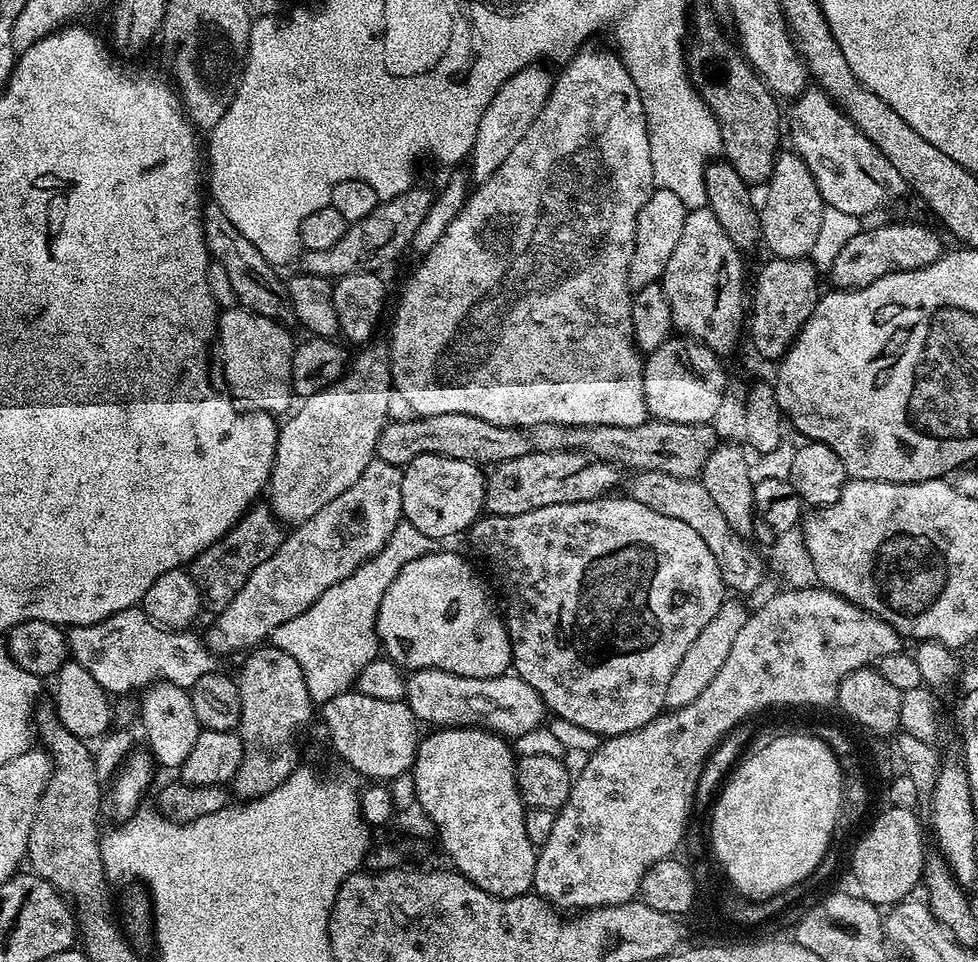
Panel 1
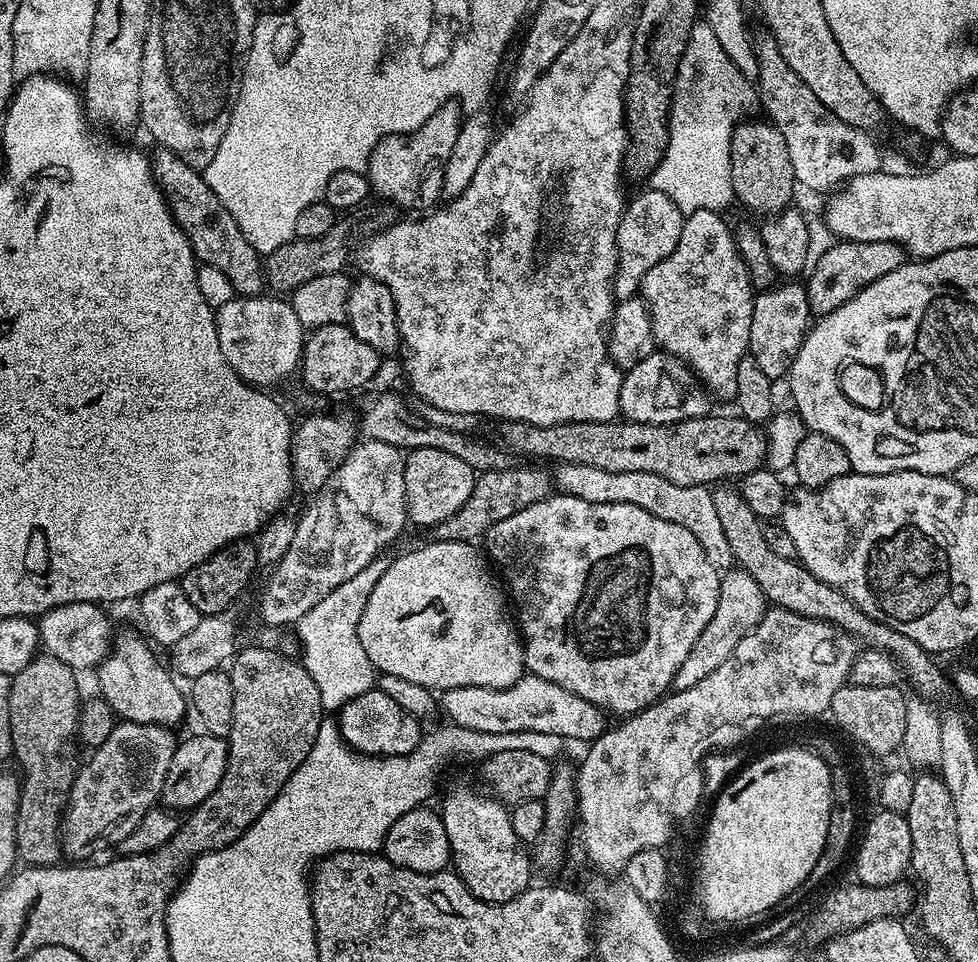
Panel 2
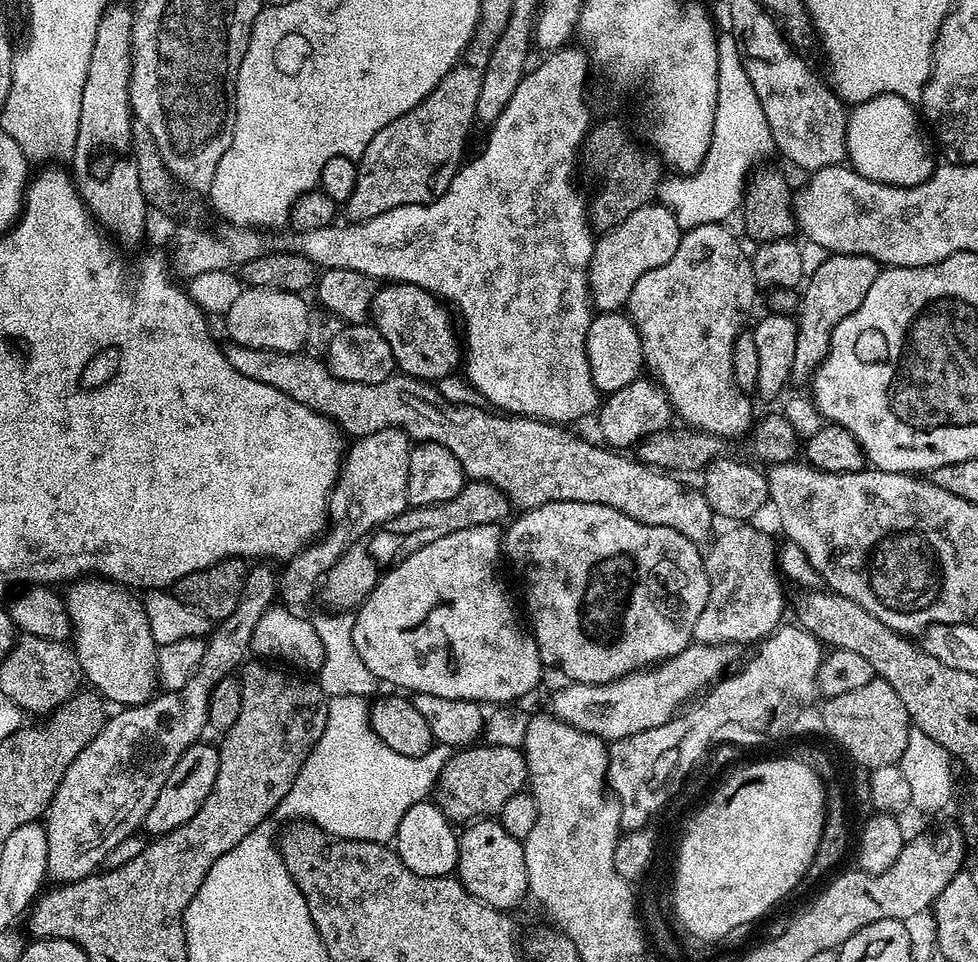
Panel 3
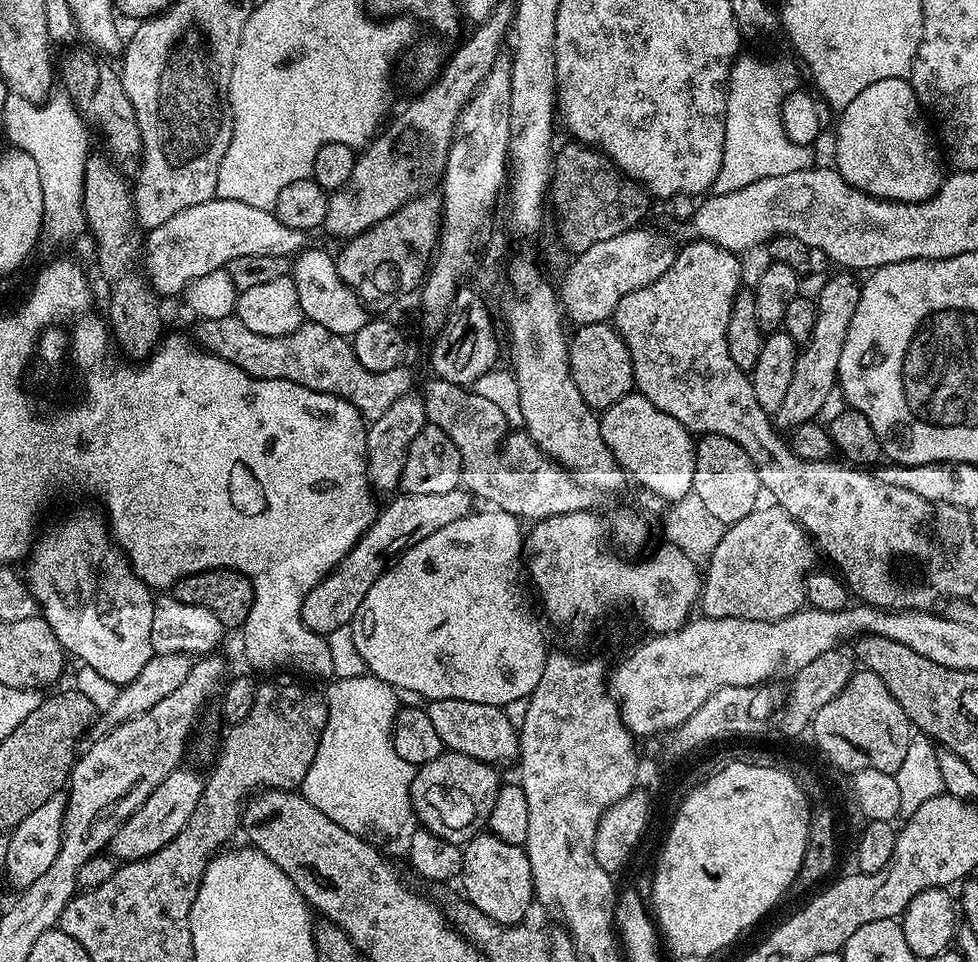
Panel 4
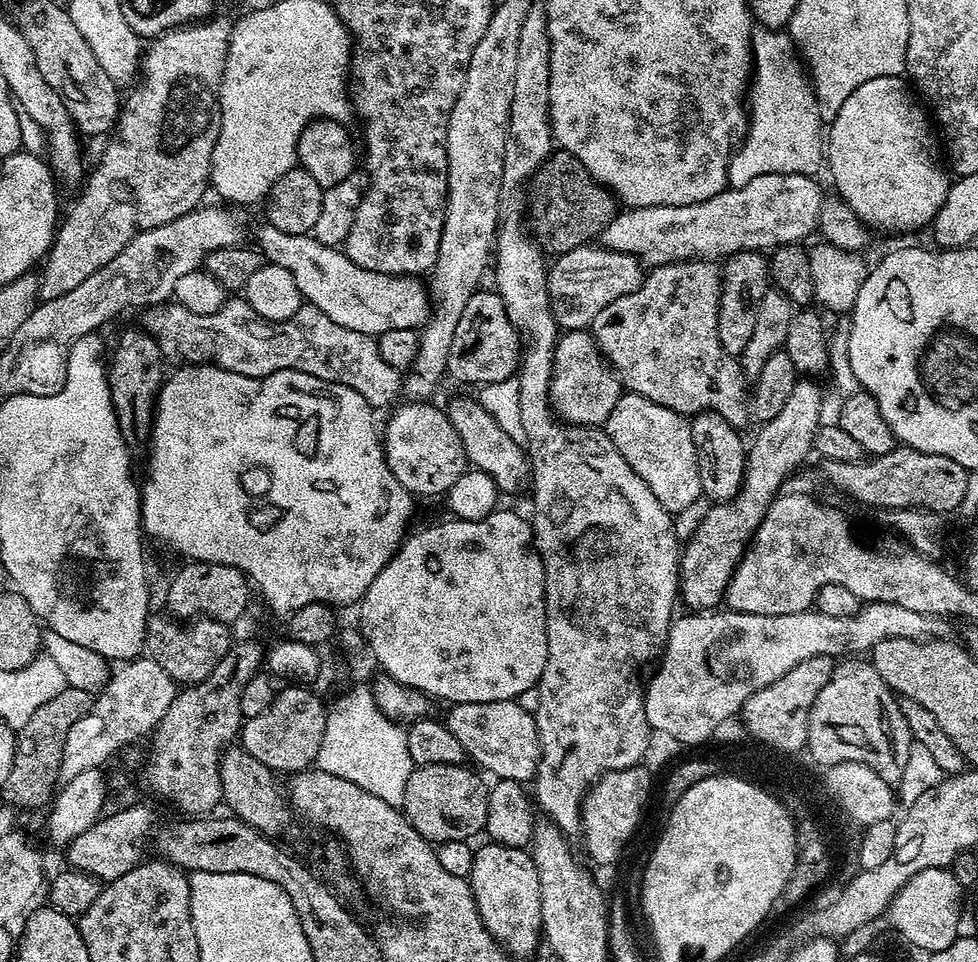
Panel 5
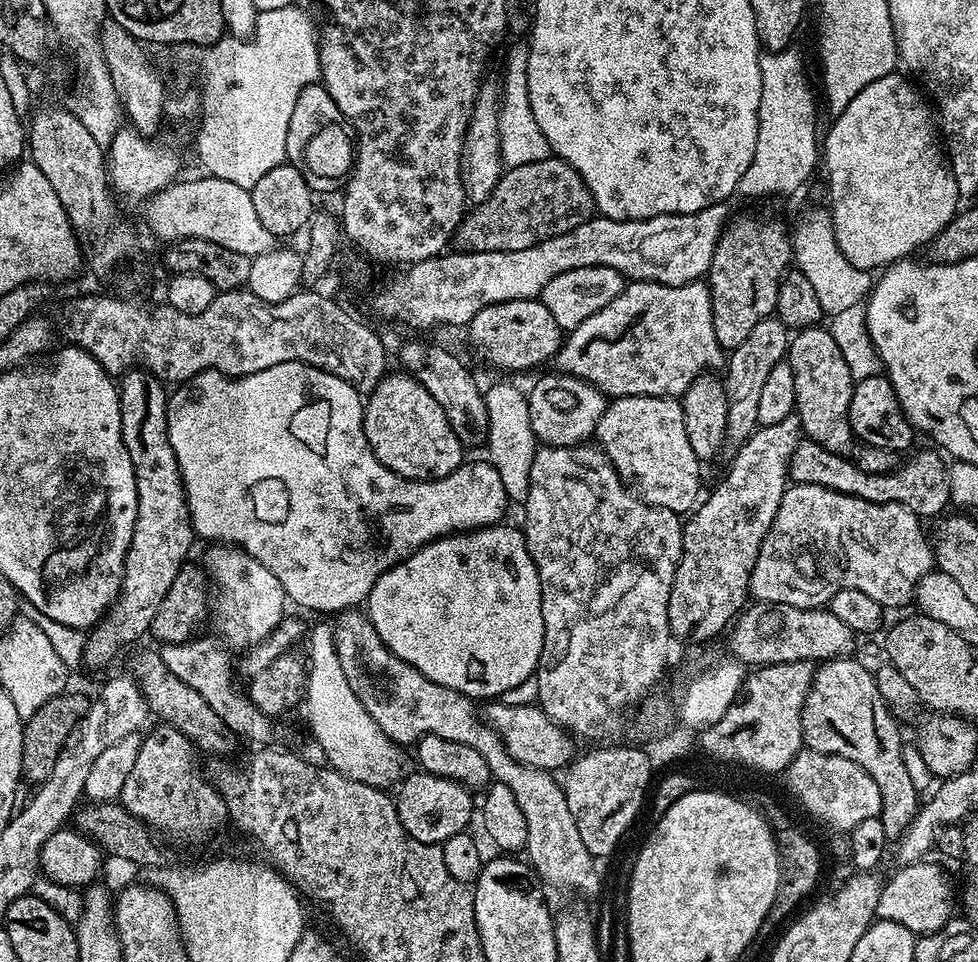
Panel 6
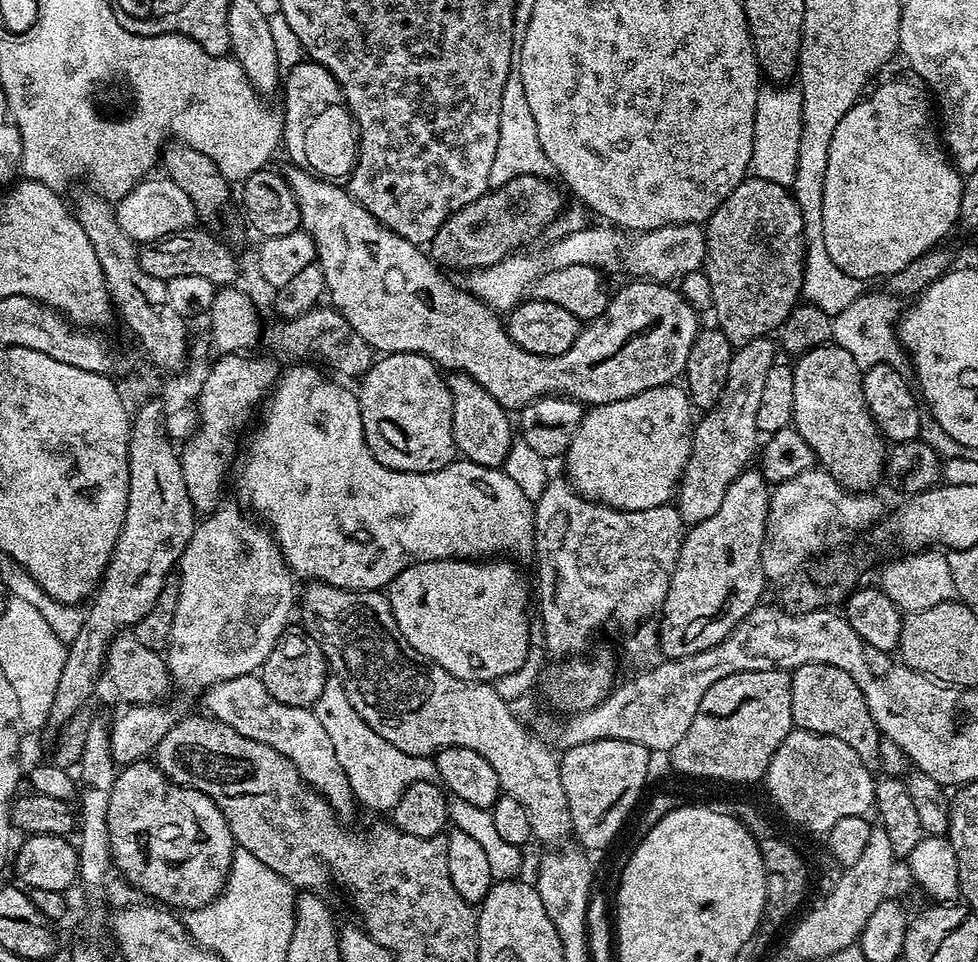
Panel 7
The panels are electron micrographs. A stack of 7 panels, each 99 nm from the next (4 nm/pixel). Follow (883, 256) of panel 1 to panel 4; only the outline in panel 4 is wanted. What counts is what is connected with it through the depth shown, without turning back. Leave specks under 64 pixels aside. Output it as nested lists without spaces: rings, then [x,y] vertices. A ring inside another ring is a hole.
[[[848,270],[837,271],[837,276],[829,275],[820,288],[820,296],[815,297],[818,318],[814,318],[814,334],[803,341],[796,353],[794,375],[786,393],[782,406],[774,413],[777,429],[791,430],[806,422],[816,420],[830,395],[830,390],[838,387],[836,371],[838,358],[842,358],[842,346],[846,342],[846,334],[850,330],[850,322],[854,318],[854,310],[860,301],[861,281],[855,280]]]

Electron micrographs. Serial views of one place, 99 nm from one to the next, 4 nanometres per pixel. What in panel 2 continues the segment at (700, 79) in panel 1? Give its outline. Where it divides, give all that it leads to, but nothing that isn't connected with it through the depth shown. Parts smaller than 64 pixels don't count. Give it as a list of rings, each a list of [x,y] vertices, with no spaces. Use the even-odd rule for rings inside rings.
[[[749,119],[736,125],[730,146],[730,178],[732,195],[744,208],[749,208],[759,218],[771,218],[783,212],[793,203],[792,195],[798,192],[794,166],[790,166],[790,154],[786,150],[786,138],[767,119]]]

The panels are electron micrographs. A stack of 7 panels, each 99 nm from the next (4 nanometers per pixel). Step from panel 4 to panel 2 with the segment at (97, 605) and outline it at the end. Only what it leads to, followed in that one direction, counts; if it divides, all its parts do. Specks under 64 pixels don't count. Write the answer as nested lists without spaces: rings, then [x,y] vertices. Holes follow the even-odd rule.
[[[124,636],[115,641],[112,651],[98,669],[99,695],[121,721],[176,726],[184,716],[185,693],[184,696],[180,693],[180,688],[176,685],[177,677],[169,671],[166,664],[164,669],[163,662],[152,653],[153,645],[147,639],[144,640],[139,640],[136,636]]]

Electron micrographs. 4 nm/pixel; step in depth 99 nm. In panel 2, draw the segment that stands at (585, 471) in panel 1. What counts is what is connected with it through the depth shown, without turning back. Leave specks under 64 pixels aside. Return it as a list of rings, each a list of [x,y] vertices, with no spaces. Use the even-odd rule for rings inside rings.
[[[505,466],[502,468],[493,468],[491,472],[481,472],[477,475],[476,485],[470,494],[470,498],[462,506],[462,510],[458,510],[454,514],[450,514],[450,518],[446,518],[446,522],[438,522],[431,525],[430,534],[432,540],[467,540],[476,542],[483,537],[486,530],[490,530],[490,526],[502,522],[505,518],[510,518],[510,514],[518,514],[518,510],[526,510],[526,506],[534,506],[534,502],[542,502],[548,496],[553,495],[554,480],[544,466],[534,466],[538,468],[511,468]]]

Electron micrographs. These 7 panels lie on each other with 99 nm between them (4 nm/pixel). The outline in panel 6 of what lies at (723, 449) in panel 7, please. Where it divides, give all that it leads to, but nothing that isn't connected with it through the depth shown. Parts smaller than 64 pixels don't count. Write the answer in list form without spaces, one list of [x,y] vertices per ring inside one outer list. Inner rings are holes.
[[[775,315],[766,317],[736,348],[731,349],[726,356],[726,369],[728,373],[723,373],[724,389],[726,390],[726,402],[728,403],[728,440],[733,445],[739,446],[756,431],[758,427],[758,401],[762,395],[762,386],[766,383],[766,377],[769,376],[770,370],[778,366],[780,360],[785,359],[788,355],[788,341],[790,339],[790,329],[783,324],[781,320],[776,319]]]

